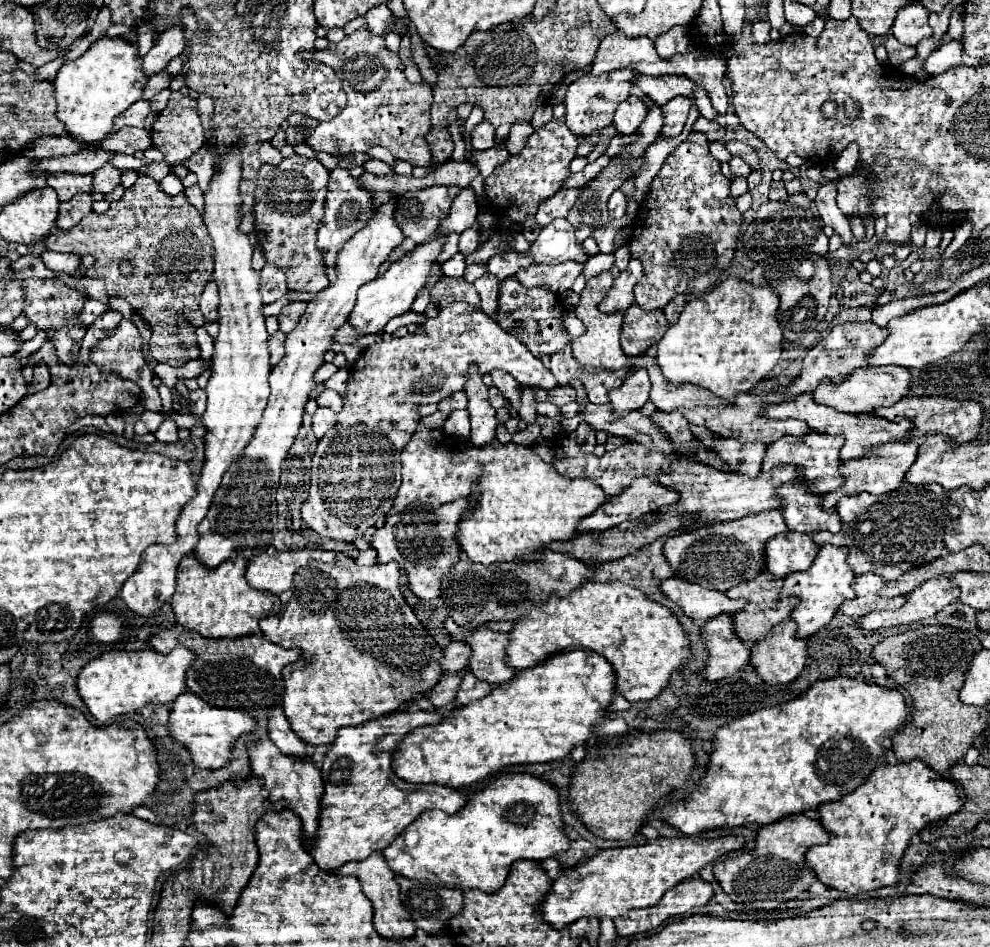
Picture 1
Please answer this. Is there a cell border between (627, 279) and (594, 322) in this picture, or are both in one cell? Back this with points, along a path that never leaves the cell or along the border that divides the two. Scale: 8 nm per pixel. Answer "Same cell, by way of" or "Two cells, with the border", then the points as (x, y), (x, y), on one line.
Two cells, with the border (614, 279), (613, 285), (609, 288), (603, 301), (598, 305), (598, 309), (605, 314), (624, 313)

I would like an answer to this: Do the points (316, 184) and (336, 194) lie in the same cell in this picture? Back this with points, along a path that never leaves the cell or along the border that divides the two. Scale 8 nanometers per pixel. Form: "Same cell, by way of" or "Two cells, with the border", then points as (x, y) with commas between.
Two cells, with the border (326, 266), (323, 253), (319, 250), (317, 244), (317, 230), (325, 215), (325, 200), (330, 171)

